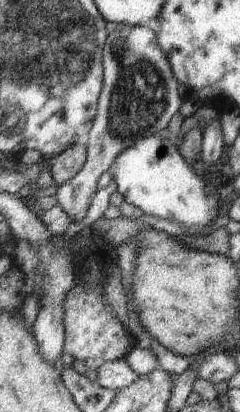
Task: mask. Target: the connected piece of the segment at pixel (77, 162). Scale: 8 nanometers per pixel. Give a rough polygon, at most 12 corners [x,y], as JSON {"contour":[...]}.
{"contour":[[84,141],[52,158],[52,184],[71,180],[87,160]]}

